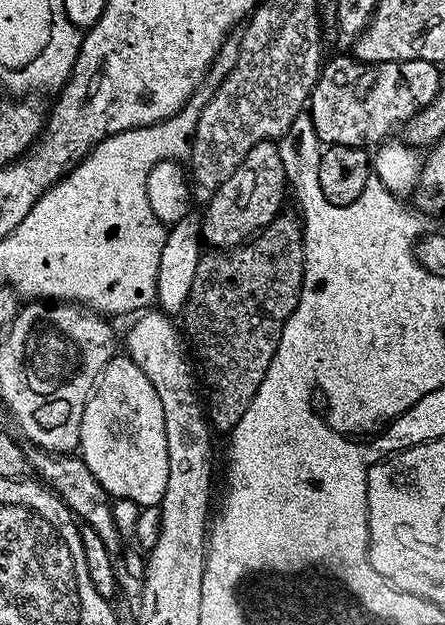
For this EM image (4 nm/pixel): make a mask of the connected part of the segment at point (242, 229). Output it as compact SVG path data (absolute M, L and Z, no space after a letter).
M276 141L260 142L243 156L239 168L223 180L223 184L212 191L209 203L205 206L205 214L200 215L201 236L204 245L218 250L228 250L230 246L239 246L248 242L258 234L271 220L282 213L287 198L287 183L283 156L280 145Z

